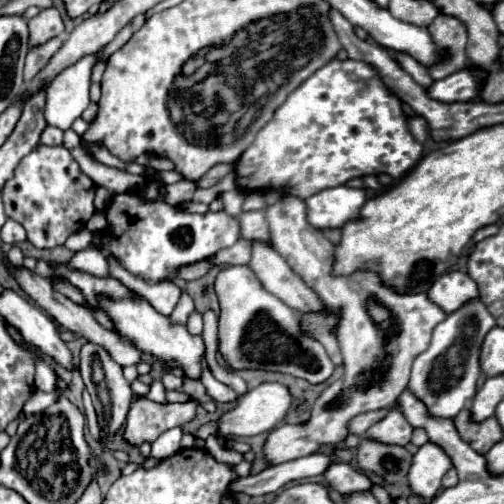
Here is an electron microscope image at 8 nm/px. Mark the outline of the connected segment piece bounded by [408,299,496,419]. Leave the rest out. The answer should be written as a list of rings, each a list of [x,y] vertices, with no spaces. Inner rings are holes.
[[[474,299],[448,315],[448,319],[444,319],[444,323],[434,329],[430,347],[412,363],[412,375],[408,383],[410,393],[426,405],[430,415],[454,419],[464,409],[466,399],[476,393],[476,381],[480,377],[480,343],[494,325],[496,321],[492,319],[492,315],[488,315],[484,303],[480,299]]]

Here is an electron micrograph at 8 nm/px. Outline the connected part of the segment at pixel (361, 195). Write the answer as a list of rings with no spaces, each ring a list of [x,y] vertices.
[[[332,187],[324,189],[306,199],[308,223],[316,229],[342,227],[346,221],[358,217],[360,207],[366,203],[366,191],[354,187]]]

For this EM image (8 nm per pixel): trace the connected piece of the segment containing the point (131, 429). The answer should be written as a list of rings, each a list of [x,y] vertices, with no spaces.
[[[134,397],[126,419],[124,437],[132,445],[142,445],[144,441],[152,443],[164,431],[192,421],[196,407],[198,405],[194,401],[158,405],[146,397]]]

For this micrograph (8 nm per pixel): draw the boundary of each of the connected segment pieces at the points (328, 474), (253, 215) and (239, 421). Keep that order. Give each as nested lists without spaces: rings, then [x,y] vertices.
[[[330,463],[330,467],[324,471],[324,477],[338,493],[368,491],[372,487],[372,481],[364,473],[352,469],[348,463]]]
[[[242,211],[238,215],[238,223],[244,239],[268,239],[268,223],[264,223],[264,211]]]
[[[262,383],[256,389],[248,391],[242,397],[242,401],[232,411],[224,413],[218,421],[212,421],[212,423],[202,425],[198,429],[198,433],[194,433],[194,437],[206,439],[208,435],[216,435],[216,431],[220,431],[224,437],[228,437],[228,435],[254,437],[254,435],[272,431],[284,419],[284,415],[290,409],[290,405],[292,405],[292,395],[290,395],[290,389],[286,385],[282,385],[282,383]]]

